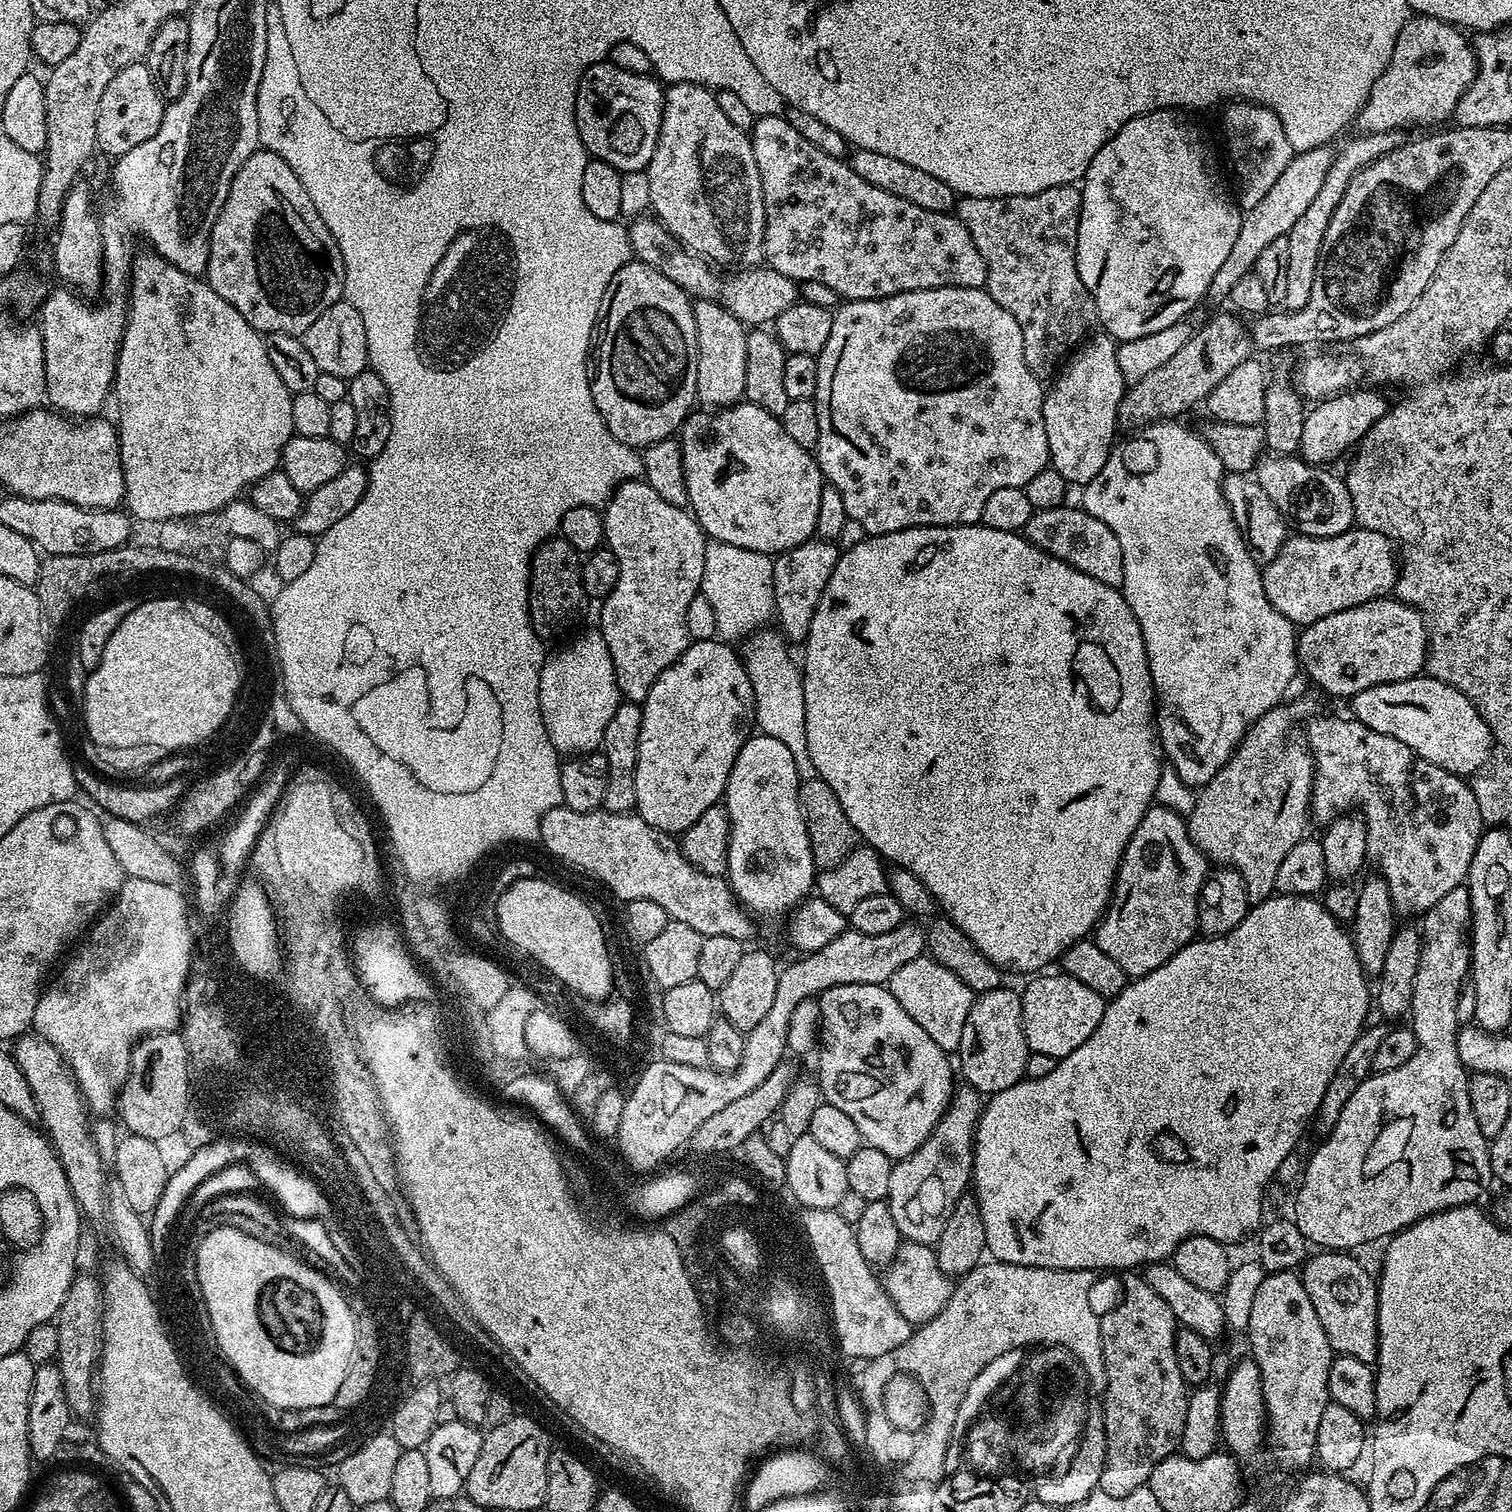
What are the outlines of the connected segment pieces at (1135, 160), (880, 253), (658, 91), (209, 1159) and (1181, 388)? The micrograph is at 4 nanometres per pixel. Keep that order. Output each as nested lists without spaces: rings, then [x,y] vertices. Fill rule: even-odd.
[[[1163,108],[1147,112],[1138,118],[1130,118],[1130,122],[1126,122],[1126,126],[1122,126],[1122,130],[1118,130],[1118,134],[1114,134],[1114,138],[1105,142],[1102,150],[1098,150],[1098,154],[1094,154],[1082,181],[1076,265],[1078,274],[1082,278],[1082,286],[1086,286],[1086,290],[1094,298],[1099,323],[1101,325],[1104,323],[1103,331],[1117,342],[1130,338],[1142,338],[1146,334],[1158,334],[1158,330],[1166,330],[1166,326],[1174,326],[1174,322],[1185,319],[1189,315],[1188,311],[1200,299],[1203,301],[1207,297],[1210,282],[1214,282],[1214,274],[1218,274],[1218,269],[1230,255],[1234,241],[1238,238],[1242,209],[1237,197],[1233,195],[1230,188],[1228,193],[1228,188],[1224,185],[1224,176],[1220,173],[1220,164],[1216,161],[1211,146],[1204,141],[1199,126],[1191,124],[1184,115],[1183,111]]]
[[[783,115],[759,117],[752,126],[750,139],[754,162],[758,162],[758,178],[762,178],[764,195],[764,260],[767,267],[778,270],[778,274],[786,274],[786,278],[797,282],[822,282],[834,289],[845,301],[877,300],[894,294],[931,288],[984,288],[987,285],[986,258],[982,258],[978,246],[974,244],[974,238],[970,236],[970,230],[966,230],[964,223],[955,214],[922,210],[922,206],[914,206],[914,202],[906,202],[906,198],[898,198],[898,194],[886,194],[886,190],[870,186],[870,182],[865,182],[864,179],[858,178],[858,174],[854,174],[851,163],[818,150],[818,146],[810,146],[810,142],[806,142],[806,138],[802,138],[802,134],[798,134],[798,130],[794,130],[794,126],[790,126],[790,122],[785,120]]]
[[[597,62],[589,64],[588,69],[580,73],[580,85],[576,91],[576,125],[578,126],[578,134],[584,143],[584,149],[588,152],[589,157],[606,162],[610,166],[614,166],[621,174],[632,171],[643,172],[647,169],[650,158],[654,158],[654,146],[658,142],[658,134],[662,126],[662,110],[664,109],[664,90],[665,85],[659,84],[652,74],[630,74],[630,70],[618,70],[618,66],[607,62]]]
[[[223,1136],[198,1148],[190,1156],[186,1164],[180,1169],[173,1170],[169,1173],[166,1187],[162,1190],[162,1195],[158,1200],[155,1210],[174,1210],[174,1214],[181,1217],[189,1197],[192,1196],[194,1189],[201,1185],[211,1174],[217,1173],[218,1170],[225,1169],[226,1166],[245,1164],[255,1175],[257,1183],[263,1186],[276,1198],[282,1206],[281,1211],[293,1218],[307,1218],[308,1204],[312,1203],[322,1190],[319,1183],[303,1171],[297,1170],[286,1164],[279,1156],[279,1153],[265,1141],[250,1136]]]
[[[1237,315],[1216,316],[1208,320],[1204,325],[1193,331],[1190,342],[1174,354],[1163,364],[1158,366],[1142,382],[1131,385],[1125,391],[1122,402],[1118,406],[1119,427],[1127,430],[1139,430],[1148,428],[1152,424],[1158,424],[1161,420],[1180,418],[1187,408],[1195,404],[1203,405],[1207,401],[1210,390],[1234,370],[1242,361],[1249,359],[1253,351],[1249,329],[1238,320]]]

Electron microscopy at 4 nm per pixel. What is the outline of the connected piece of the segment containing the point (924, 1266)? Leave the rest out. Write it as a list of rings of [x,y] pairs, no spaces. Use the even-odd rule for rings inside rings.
[[[904,1240],[900,1247],[896,1249],[896,1257],[892,1259],[892,1263],[887,1265],[882,1272],[882,1285],[888,1297],[896,1303],[898,1314],[902,1314],[902,1318],[906,1318],[908,1323],[913,1326],[919,1326],[930,1322],[930,1318],[934,1318],[950,1298],[954,1284],[947,1274],[938,1266],[938,1258],[936,1257],[935,1247],[919,1244],[913,1240]]]

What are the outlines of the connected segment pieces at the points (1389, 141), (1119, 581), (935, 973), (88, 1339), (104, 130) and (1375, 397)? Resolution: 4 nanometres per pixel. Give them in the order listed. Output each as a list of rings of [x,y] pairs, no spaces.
[[[1399,131],[1394,132],[1366,132],[1356,134],[1356,137],[1345,146],[1341,152],[1337,151],[1332,157],[1332,165],[1326,174],[1326,182],[1322,182],[1322,190],[1318,190],[1314,202],[1306,209],[1306,214],[1294,222],[1294,226],[1288,232],[1286,247],[1289,250],[1290,274],[1286,274],[1286,298],[1283,307],[1288,312],[1297,312],[1310,302],[1310,290],[1314,290],[1314,278],[1320,265],[1320,251],[1326,234],[1326,226],[1330,226],[1330,218],[1334,210],[1338,210],[1338,202],[1342,202],[1342,194],[1346,186],[1368,164],[1372,164],[1386,153],[1393,152],[1402,143]]]
[[[1068,507],[1033,511],[1030,522],[1026,522],[1022,530],[1024,539],[1038,546],[1038,550],[1074,566],[1074,570],[1082,570],[1082,574],[1090,574],[1090,578],[1098,578],[1098,582],[1106,582],[1111,588],[1123,589],[1122,546],[1118,546],[1114,530],[1110,530],[1106,522],[1098,522],[1098,518],[1084,511],[1083,507]]]
[[[927,955],[914,958],[914,962],[906,962],[890,978],[886,985],[888,992],[898,998],[898,1006],[938,1042],[943,1052],[952,1054],[957,1051],[962,1042],[962,1026],[966,1026],[966,1014],[970,1014],[970,1006],[974,999],[974,993],[958,974],[950,974],[946,966],[934,962]]]
[[[78,1274],[60,1307],[54,1321],[58,1330],[58,1354],[55,1363],[60,1365],[62,1382],[66,1390],[66,1402],[73,1417],[91,1417],[98,1403],[94,1395],[94,1385],[98,1380],[97,1364],[102,1347],[102,1329],[99,1319],[102,1315],[102,1284],[92,1276]]]
[[[147,63],[131,64],[118,70],[102,93],[96,127],[97,149],[101,153],[104,151],[109,158],[115,158],[126,154],[126,150],[134,150],[134,146],[142,146],[146,138],[154,138],[154,134],[158,134],[158,126],[162,126],[166,107],[160,96],[161,89],[156,87],[156,79],[150,74]]]
[[[1375,387],[1372,388],[1356,388],[1339,392],[1337,396],[1330,396],[1327,400],[1313,403],[1307,409],[1304,421],[1302,422],[1302,438],[1300,442],[1299,455],[1308,463],[1317,466],[1331,465],[1331,460],[1336,460],[1344,451],[1355,449],[1363,440],[1365,433],[1369,432],[1373,426],[1378,423],[1388,412],[1390,407],[1389,401],[1384,401],[1384,396]]]

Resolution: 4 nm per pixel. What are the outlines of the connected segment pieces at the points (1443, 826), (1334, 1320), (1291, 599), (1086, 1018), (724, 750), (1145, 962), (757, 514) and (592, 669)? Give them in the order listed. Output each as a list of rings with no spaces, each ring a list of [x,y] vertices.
[[[1316,714],[1307,721],[1306,743],[1316,766],[1316,777],[1312,780],[1311,819],[1331,822],[1337,816],[1355,812],[1363,816],[1368,860],[1376,863],[1375,871],[1388,883],[1393,909],[1401,917],[1419,917],[1422,908],[1416,905],[1416,891],[1423,886],[1424,880],[1467,881],[1480,833],[1486,828],[1478,810],[1478,798],[1474,798],[1471,783],[1466,782],[1465,777],[1450,774],[1442,770],[1442,766],[1434,766],[1434,762],[1414,754],[1410,746],[1402,746],[1398,738],[1378,734],[1378,730],[1370,730],[1355,718],[1347,719]]]
[[[1344,1250],[1317,1251],[1304,1261],[1299,1278],[1306,1294],[1310,1294],[1310,1302],[1314,1302],[1314,1314],[1318,1314],[1322,1330],[1326,1330],[1333,1353],[1375,1365],[1378,1354],[1378,1280],[1352,1256],[1355,1255]]]
[[[1359,526],[1326,538],[1292,534],[1275,558],[1263,565],[1262,575],[1270,606],[1291,624],[1303,626],[1326,618],[1326,614],[1387,597],[1396,587],[1398,552],[1388,537]]]
[[[1050,973],[1029,979],[1032,981],[1021,989],[1023,1033],[1026,1034],[1029,1051],[1060,1059],[1073,1053],[1090,1038],[1102,1020],[1106,1000],[1068,973]]]
[[[719,638],[697,640],[654,682],[643,702],[642,734],[638,742],[635,811],[650,826],[669,834],[682,834],[710,806],[721,803],[738,750],[747,742],[756,722],[756,703],[741,653]]]
[[[1149,808],[1124,847],[1112,899],[1094,929],[1102,954],[1114,958],[1129,978],[1158,970],[1197,935],[1200,891],[1209,871],[1210,861],[1194,846],[1185,817],[1169,808]]]
[[[741,402],[713,412],[708,410],[700,411],[704,412],[693,411],[684,419],[684,427],[680,429],[678,439],[682,450],[684,473],[686,474],[687,507],[700,524],[705,537],[712,540],[721,540],[721,542],[730,542],[730,546],[742,546],[746,550],[769,554],[785,552],[802,542],[813,539],[816,536],[816,523],[818,522],[818,501],[821,500],[822,490],[826,487],[824,475],[820,472],[820,465],[817,464],[815,455],[809,449],[798,446],[798,442],[794,442],[794,438],[790,438],[790,434],[786,434],[780,417],[762,410],[762,406]]]
[[[598,630],[584,632],[556,652],[545,657],[539,674],[539,706],[547,736],[556,751],[566,755],[583,755],[595,751],[604,741],[606,725],[622,702],[614,674],[613,659],[606,640]]]

